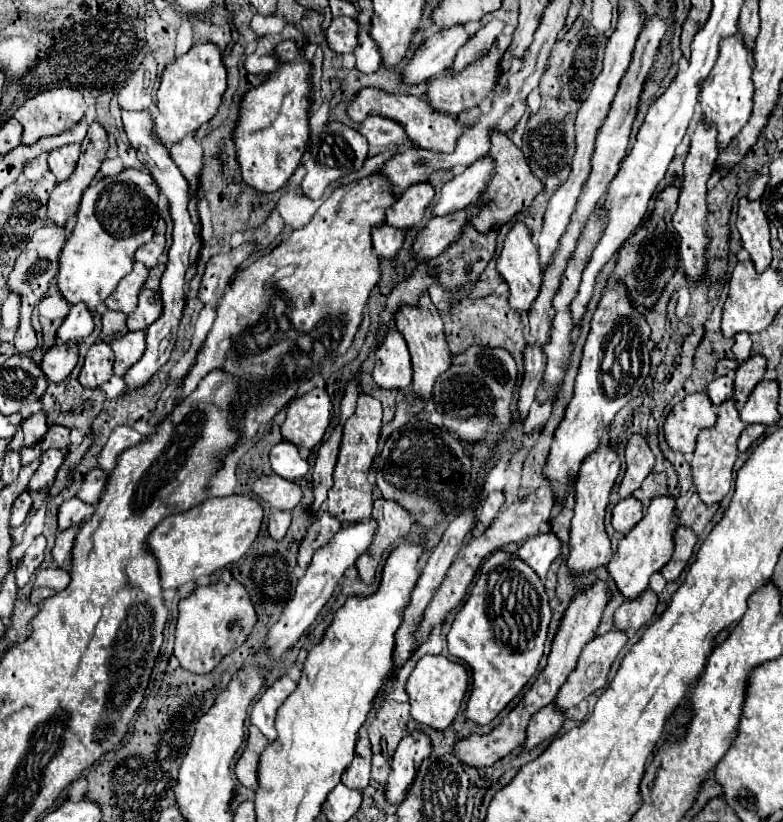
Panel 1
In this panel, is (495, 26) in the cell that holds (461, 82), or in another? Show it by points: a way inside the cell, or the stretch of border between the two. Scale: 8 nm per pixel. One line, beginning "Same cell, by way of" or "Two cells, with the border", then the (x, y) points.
Two cells, with the border (449, 70), (454, 73), (463, 71), (470, 63), (477, 61), (488, 53), (496, 39), (503, 34)

